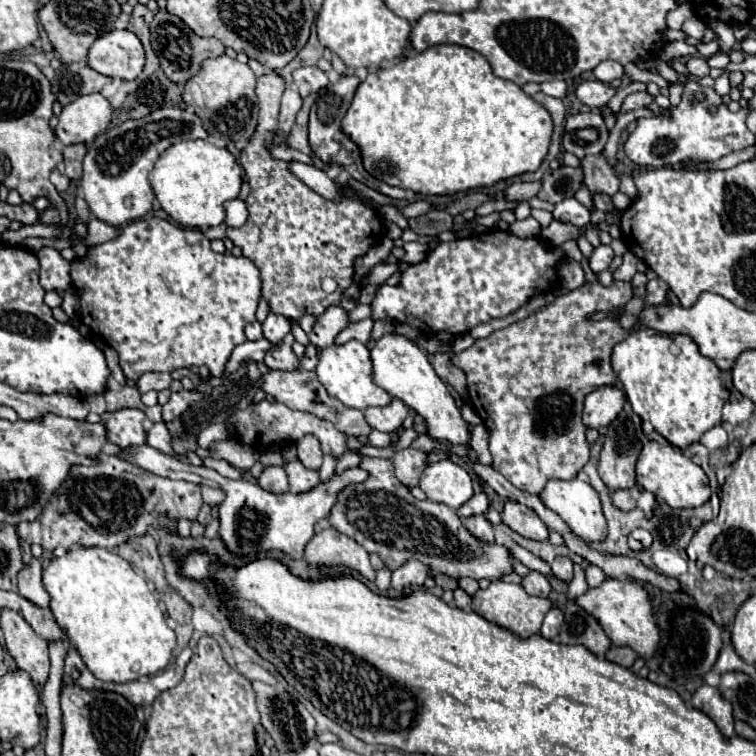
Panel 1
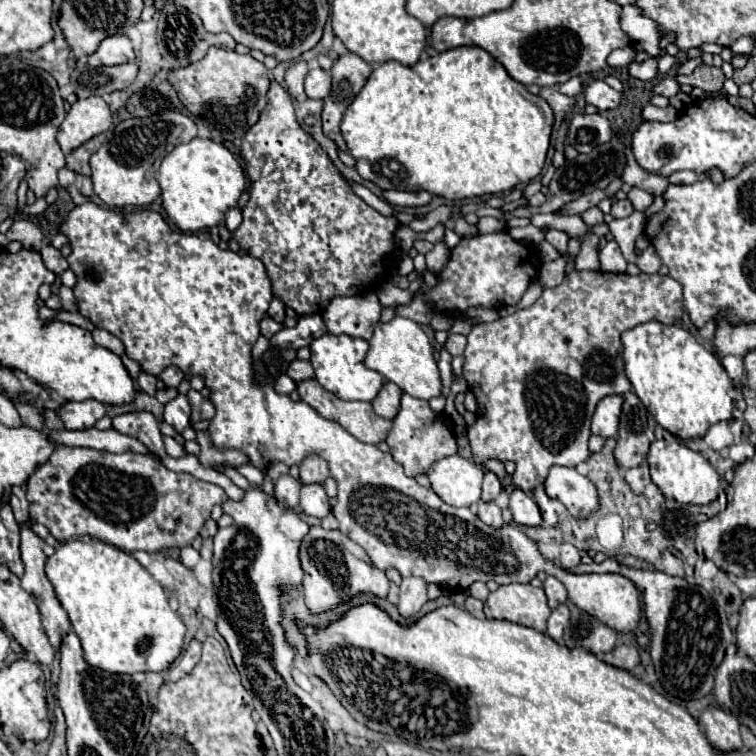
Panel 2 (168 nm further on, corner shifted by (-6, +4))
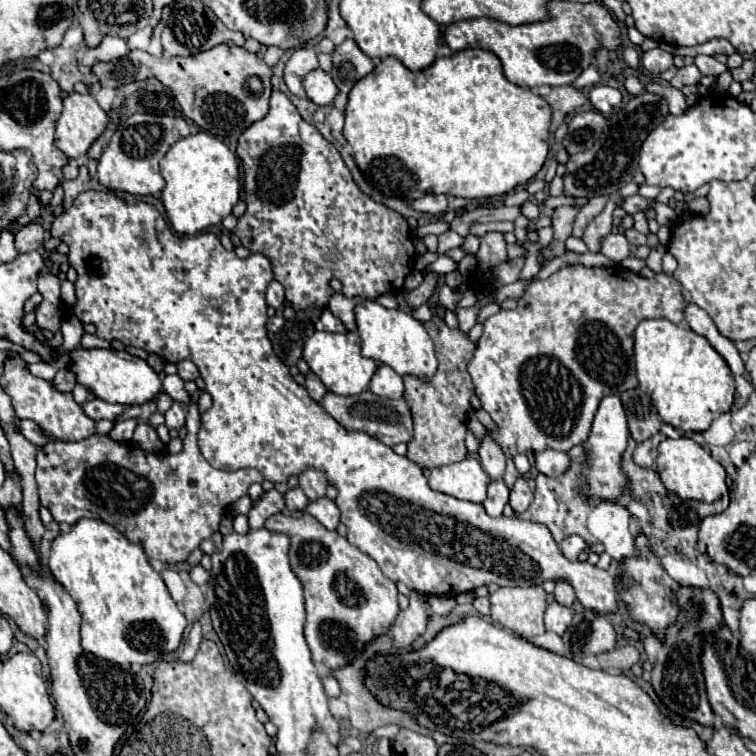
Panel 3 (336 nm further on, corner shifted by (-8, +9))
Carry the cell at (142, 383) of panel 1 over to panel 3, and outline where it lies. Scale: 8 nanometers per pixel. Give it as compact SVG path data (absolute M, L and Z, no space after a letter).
M181 360L177 364L177 374L183 378L183 380L197 380L199 378L199 370L197 366L191 362L191 360Z

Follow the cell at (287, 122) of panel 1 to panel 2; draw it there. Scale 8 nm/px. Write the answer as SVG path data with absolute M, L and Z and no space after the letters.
M299 61L295 65L291 65L287 69L287 75L285 75L285 81L287 81L287 91L289 95L295 99L295 101L305 101L307 95L305 95L305 89L303 89L303 79L305 79L305 73L307 73L307 63L305 61Z

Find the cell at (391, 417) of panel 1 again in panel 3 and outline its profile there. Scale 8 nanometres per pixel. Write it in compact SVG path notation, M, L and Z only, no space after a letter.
M381 364L377 368L371 384L369 384L369 390L375 392L377 396L399 398L399 396L403 396L403 380L401 380L401 376L393 368Z

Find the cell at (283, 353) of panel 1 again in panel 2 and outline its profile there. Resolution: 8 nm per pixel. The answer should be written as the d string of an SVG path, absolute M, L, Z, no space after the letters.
M295 359L295 361L291 361L289 367L287 367L287 375L289 375L293 381L303 381L303 379L313 377L313 367L309 365L309 361Z

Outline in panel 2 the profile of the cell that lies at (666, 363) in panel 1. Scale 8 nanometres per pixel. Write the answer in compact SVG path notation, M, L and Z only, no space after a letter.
M657 321L637 325L621 335L625 373L641 403L657 423L687 441L703 437L719 421L732 418L733 383L717 355L707 351L687 329Z

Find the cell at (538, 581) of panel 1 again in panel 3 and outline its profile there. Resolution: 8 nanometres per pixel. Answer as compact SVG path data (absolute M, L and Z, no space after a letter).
M567 582L555 584L555 602L559 602L561 606L567 606L567 608L571 608L571 604L575 602L575 592Z

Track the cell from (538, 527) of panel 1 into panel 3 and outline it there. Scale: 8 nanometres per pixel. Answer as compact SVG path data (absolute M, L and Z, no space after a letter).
M517 478L515 486L511 488L511 498L509 498L511 508L517 514L521 514L521 512L525 512L529 508L531 500L533 500L533 490L527 486L527 482L523 478Z

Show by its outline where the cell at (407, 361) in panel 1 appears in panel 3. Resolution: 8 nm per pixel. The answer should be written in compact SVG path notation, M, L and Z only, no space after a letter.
M365 300L355 306L355 322L357 322L357 332L361 336L363 344L361 350L365 358L375 360L377 364L387 364L401 376L413 374L427 380L435 374L437 358L433 350L433 340L429 338L425 326L411 314L383 308L375 300Z

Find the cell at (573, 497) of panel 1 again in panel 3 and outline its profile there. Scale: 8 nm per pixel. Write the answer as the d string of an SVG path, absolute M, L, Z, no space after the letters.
M543 450L535 454L535 468L545 476L561 476L569 466L569 456L557 450Z

